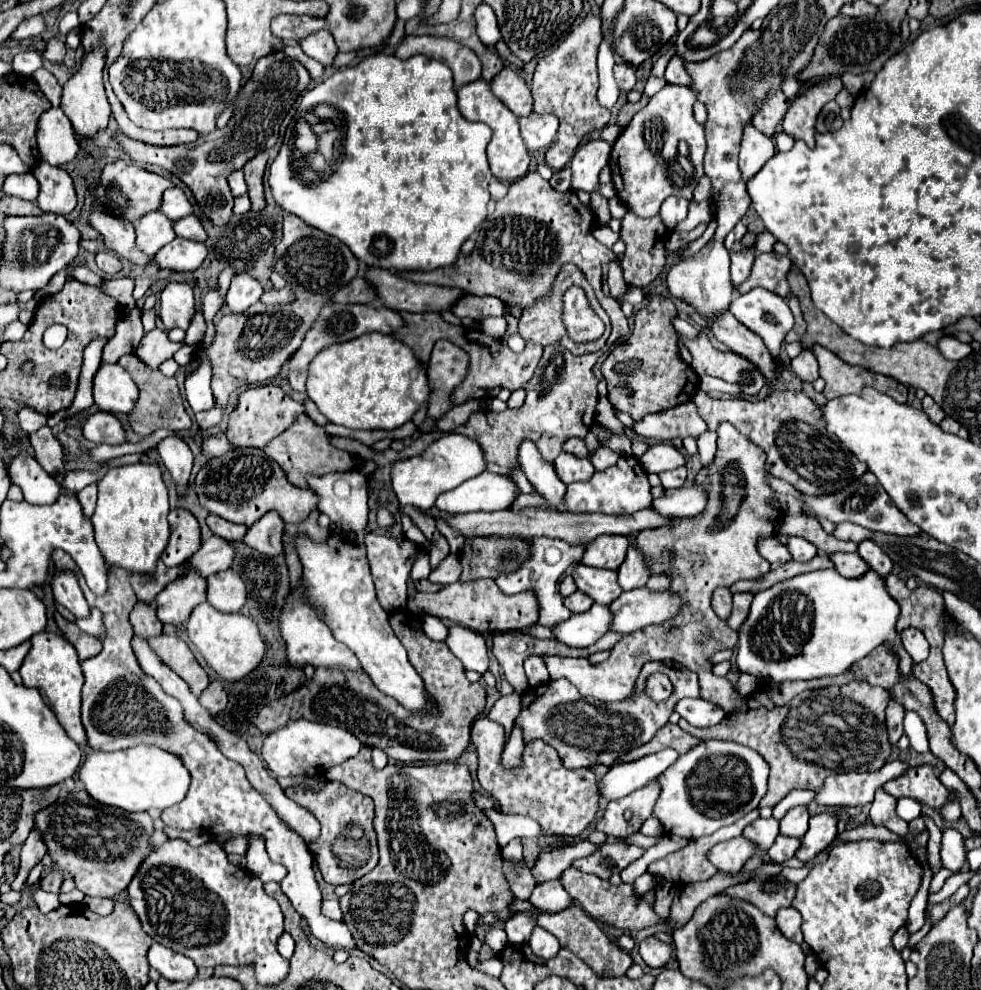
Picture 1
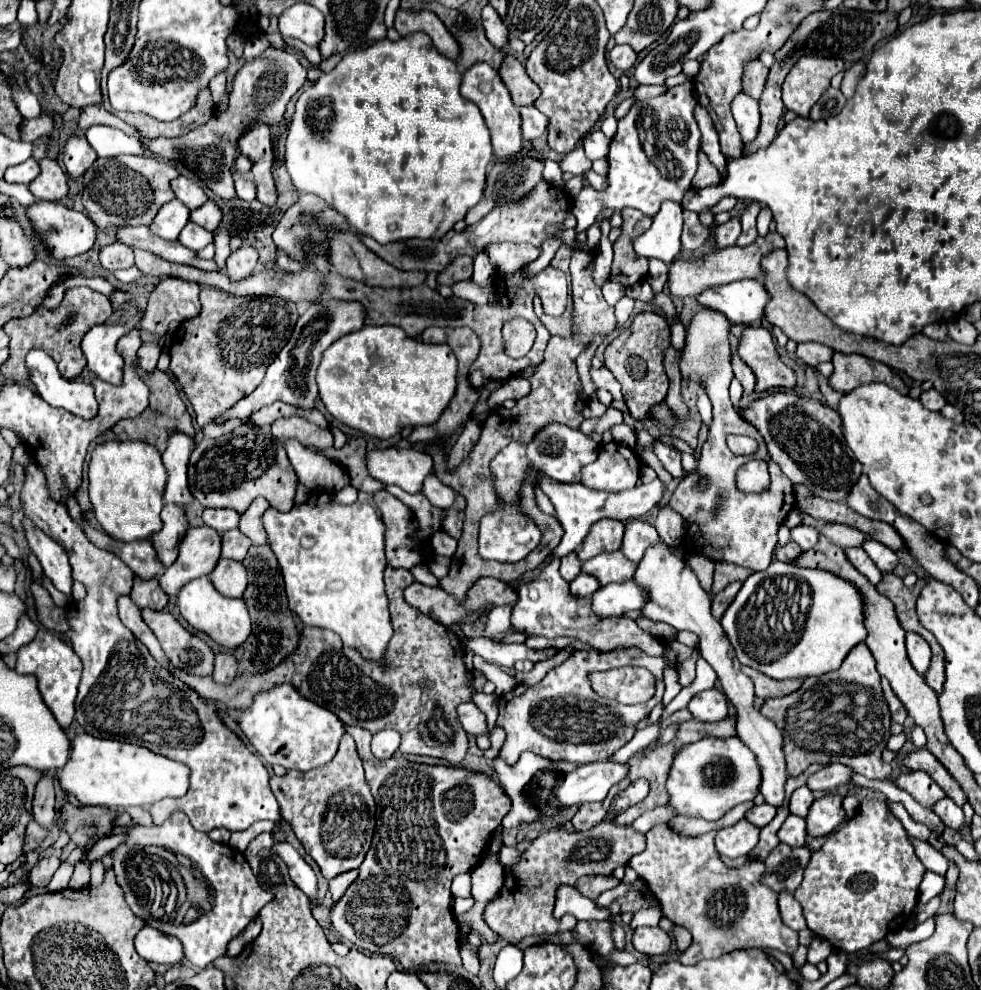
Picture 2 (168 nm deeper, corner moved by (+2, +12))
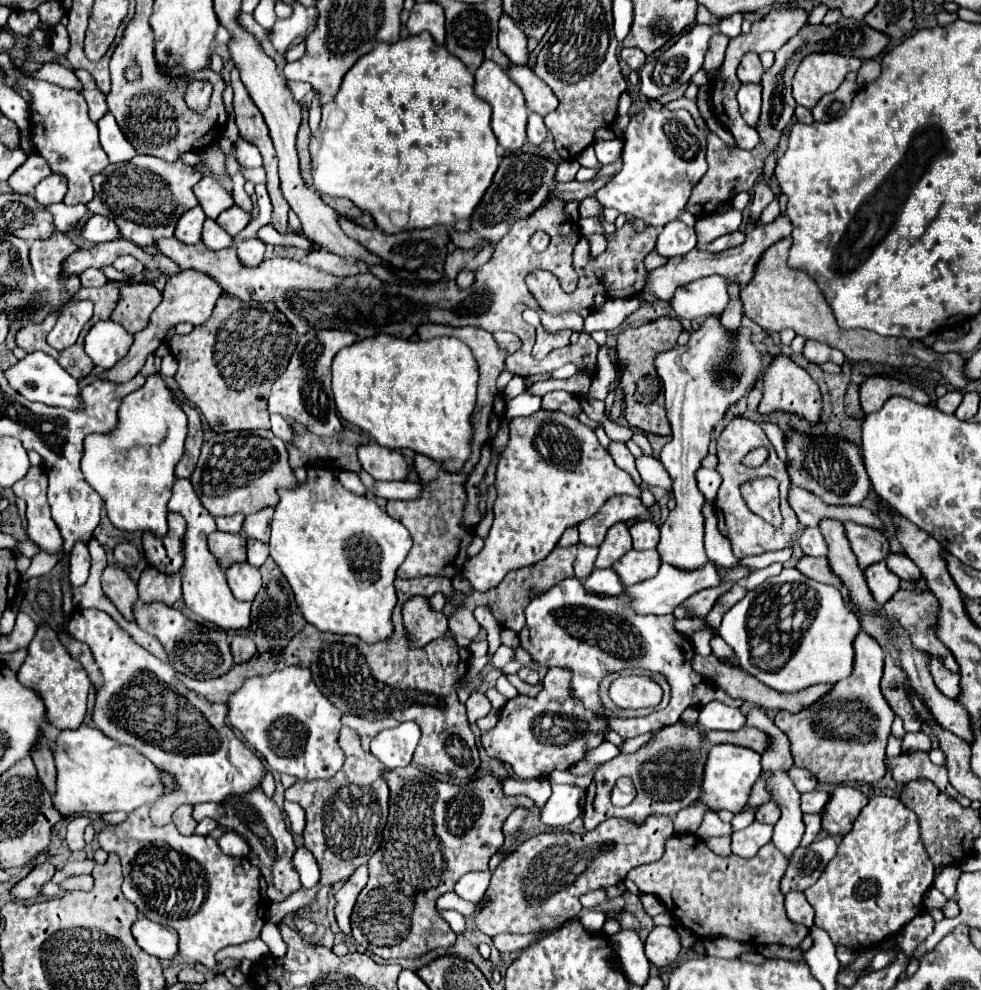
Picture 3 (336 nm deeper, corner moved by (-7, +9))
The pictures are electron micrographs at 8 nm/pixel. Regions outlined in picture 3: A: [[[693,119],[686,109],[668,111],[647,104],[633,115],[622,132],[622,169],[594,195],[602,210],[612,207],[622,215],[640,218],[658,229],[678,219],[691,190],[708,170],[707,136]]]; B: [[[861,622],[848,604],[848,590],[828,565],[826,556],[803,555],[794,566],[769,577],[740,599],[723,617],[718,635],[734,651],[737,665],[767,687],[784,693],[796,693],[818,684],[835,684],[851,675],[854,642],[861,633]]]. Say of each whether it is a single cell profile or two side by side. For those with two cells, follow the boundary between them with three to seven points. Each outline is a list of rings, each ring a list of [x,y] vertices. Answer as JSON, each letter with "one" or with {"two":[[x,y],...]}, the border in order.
{"A":"one","B":{"two":[[795,568],[810,578],[833,584],[847,602]]}}

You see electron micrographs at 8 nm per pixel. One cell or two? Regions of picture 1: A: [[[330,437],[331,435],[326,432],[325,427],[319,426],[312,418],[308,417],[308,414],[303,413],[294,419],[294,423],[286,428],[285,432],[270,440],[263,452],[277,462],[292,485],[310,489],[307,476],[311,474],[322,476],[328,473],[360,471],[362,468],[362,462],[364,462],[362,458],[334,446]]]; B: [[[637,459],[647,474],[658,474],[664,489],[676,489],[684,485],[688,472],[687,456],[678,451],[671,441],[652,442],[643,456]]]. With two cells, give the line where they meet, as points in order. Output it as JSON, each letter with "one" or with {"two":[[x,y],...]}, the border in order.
{"A":"one","B":{"two":[[685,465],[667,469],[658,474]]}}

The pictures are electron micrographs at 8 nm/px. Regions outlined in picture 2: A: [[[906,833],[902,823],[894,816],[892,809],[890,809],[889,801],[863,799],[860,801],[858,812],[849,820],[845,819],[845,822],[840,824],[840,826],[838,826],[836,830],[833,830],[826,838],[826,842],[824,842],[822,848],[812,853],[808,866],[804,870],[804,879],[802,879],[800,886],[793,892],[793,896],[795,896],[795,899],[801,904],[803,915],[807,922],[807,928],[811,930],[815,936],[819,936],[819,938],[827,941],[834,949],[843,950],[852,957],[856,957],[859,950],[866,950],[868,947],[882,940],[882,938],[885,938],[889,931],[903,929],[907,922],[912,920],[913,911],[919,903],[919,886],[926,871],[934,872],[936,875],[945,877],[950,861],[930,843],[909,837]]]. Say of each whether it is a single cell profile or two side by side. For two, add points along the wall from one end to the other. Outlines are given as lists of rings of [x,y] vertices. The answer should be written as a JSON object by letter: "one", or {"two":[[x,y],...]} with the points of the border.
{"A":{"two":[[909,837],[915,855],[927,870]]}}

